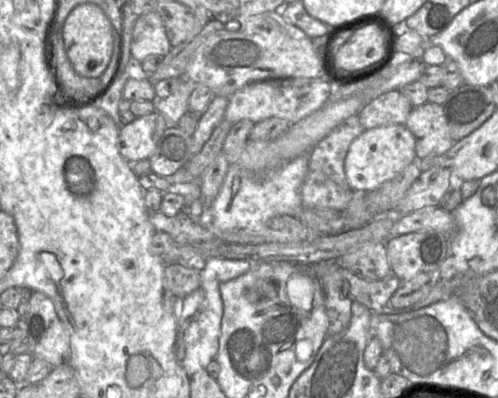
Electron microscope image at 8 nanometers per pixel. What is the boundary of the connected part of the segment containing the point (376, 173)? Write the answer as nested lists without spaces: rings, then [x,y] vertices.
[[[386,125],[364,130],[349,146],[344,169],[353,191],[373,191],[394,179],[416,160],[416,138],[405,125]]]

